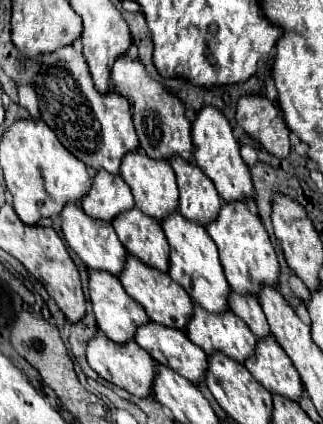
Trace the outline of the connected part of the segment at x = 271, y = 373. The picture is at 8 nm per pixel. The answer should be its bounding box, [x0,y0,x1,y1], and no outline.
[244,336,302,402]

